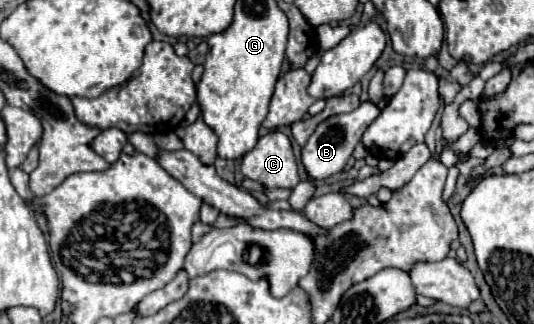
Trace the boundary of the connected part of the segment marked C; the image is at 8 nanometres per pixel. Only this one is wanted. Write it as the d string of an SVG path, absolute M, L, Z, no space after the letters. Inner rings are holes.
M280 131L260 137L256 147L242 159L242 173L246 179L258 181L268 189L292 189L300 177L290 139Z

